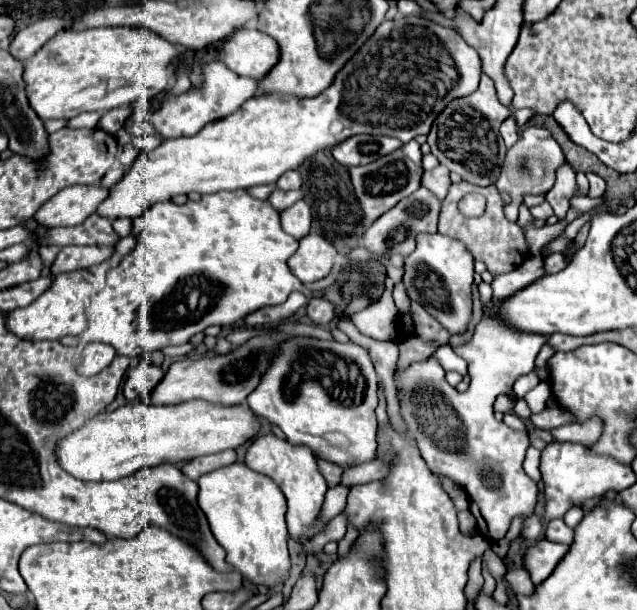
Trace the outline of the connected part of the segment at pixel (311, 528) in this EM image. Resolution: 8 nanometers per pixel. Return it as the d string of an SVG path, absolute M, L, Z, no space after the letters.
M262 435L262 437L256 437L254 443L250 445L250 449L246 453L246 465L252 471L268 475L282 489L282 493L288 501L286 521L288 521L288 531L290 531L292 539L296 539L300 545L304 545L314 535L324 531L324 529L320 529L318 517L320 517L320 509L324 505L324 495L328 491L328 485L326 485L324 477L320 475L316 459L310 449L294 447L286 439L280 439L276 435Z

